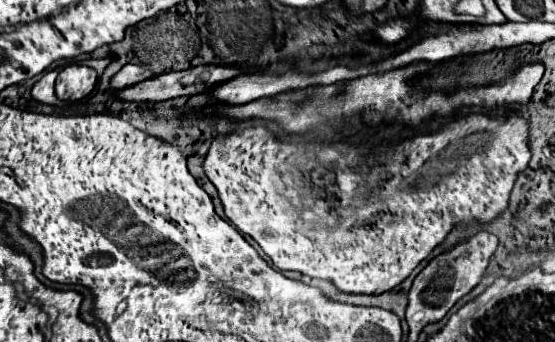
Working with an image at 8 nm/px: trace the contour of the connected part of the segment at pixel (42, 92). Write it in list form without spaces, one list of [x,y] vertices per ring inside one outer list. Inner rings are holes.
[[[52,70],[52,72],[46,72],[32,88],[32,98],[42,102],[42,104],[50,104],[50,106],[64,106],[62,100],[56,98],[54,94],[54,80],[58,76],[58,70]]]

